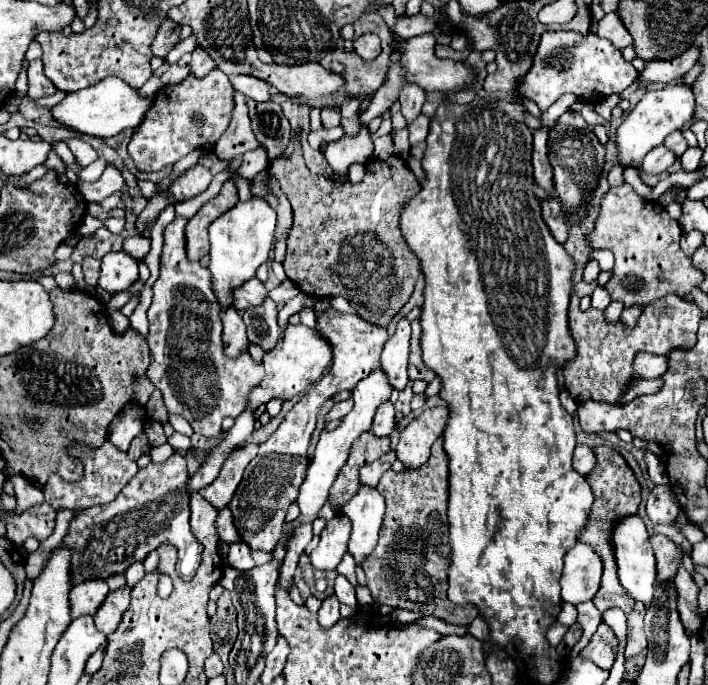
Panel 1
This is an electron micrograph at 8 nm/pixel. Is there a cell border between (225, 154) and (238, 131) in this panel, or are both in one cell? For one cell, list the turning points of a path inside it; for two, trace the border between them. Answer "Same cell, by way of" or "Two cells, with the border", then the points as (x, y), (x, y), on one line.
Same cell, by way of (227, 144), (235, 138)

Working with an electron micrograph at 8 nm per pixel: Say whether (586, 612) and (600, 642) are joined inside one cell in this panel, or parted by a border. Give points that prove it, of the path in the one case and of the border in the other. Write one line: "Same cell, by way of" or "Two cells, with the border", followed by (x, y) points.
Two cells, with the border (581, 654), (581, 651), (590, 643), (591, 637), (602, 622)

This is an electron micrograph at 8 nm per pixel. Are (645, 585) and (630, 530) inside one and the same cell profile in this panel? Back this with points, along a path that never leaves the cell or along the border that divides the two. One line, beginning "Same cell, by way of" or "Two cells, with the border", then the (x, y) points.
Same cell, by way of (635, 558)

